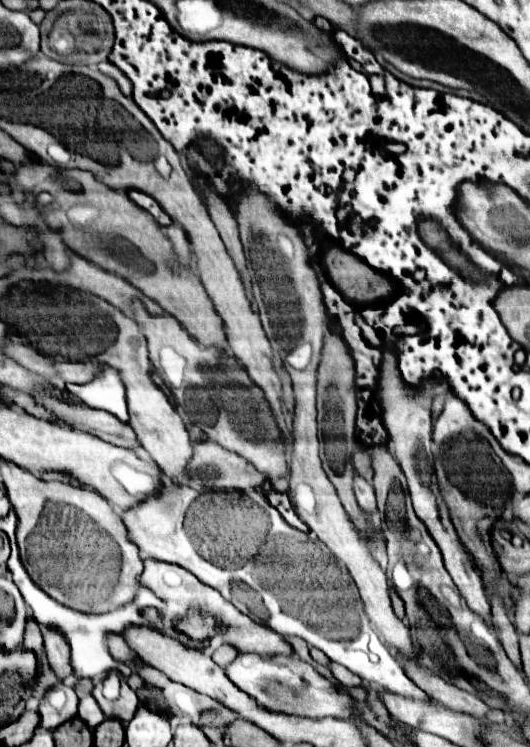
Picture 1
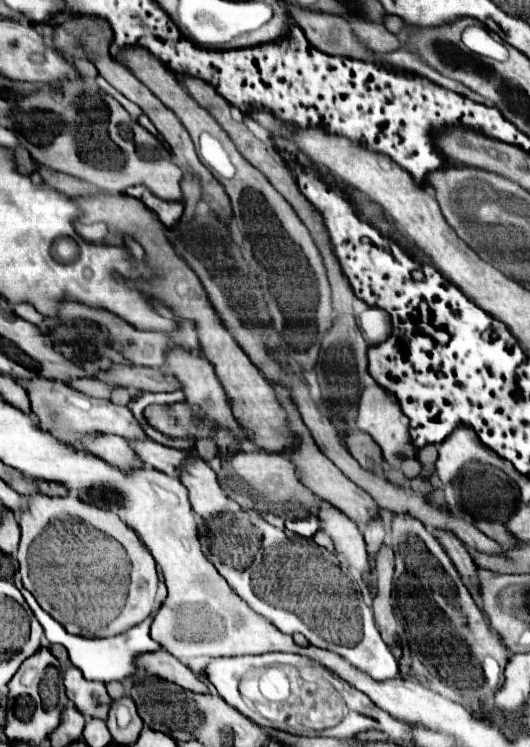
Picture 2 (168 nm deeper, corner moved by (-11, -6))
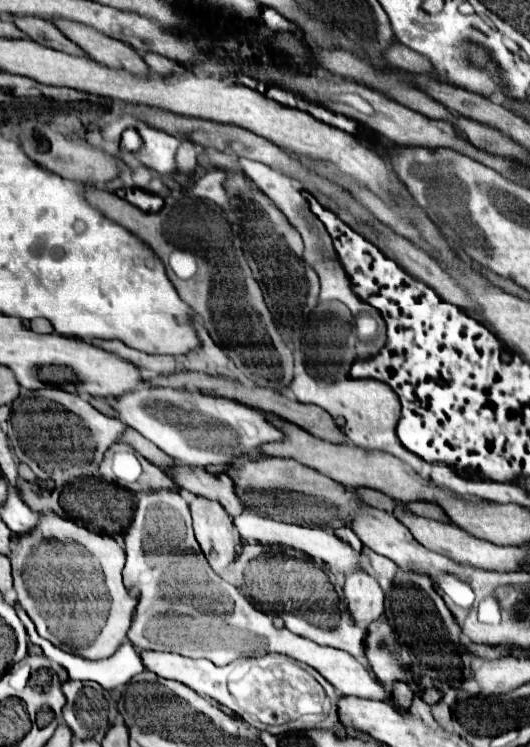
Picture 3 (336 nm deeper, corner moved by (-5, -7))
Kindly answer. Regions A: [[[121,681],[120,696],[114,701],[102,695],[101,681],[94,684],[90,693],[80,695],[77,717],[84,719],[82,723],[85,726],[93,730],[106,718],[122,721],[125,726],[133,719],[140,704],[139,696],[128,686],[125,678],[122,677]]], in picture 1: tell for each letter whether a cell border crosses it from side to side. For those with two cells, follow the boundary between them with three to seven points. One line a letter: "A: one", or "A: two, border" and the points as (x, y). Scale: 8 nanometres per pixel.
A: two, border (89, 693), (95, 698), (96, 704), (106, 717)

